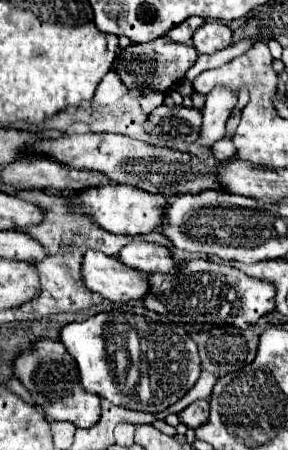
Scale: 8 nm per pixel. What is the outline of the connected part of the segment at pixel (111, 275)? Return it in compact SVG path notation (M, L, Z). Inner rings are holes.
M89 250L83 258L83 282L91 292L111 302L141 300L149 292L145 272L133 270L119 262L119 258L95 250Z

